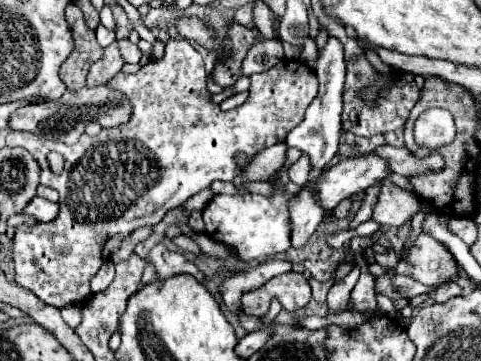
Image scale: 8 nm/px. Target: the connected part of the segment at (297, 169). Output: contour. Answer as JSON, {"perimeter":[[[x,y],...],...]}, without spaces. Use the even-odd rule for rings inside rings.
{"perimeter":[[[301,155],[301,159],[299,161],[295,161],[289,169],[287,169],[287,173],[289,173],[289,179],[293,181],[293,183],[297,183],[297,185],[305,185],[305,181],[307,181],[307,175],[309,175],[309,157],[307,155]]]}

